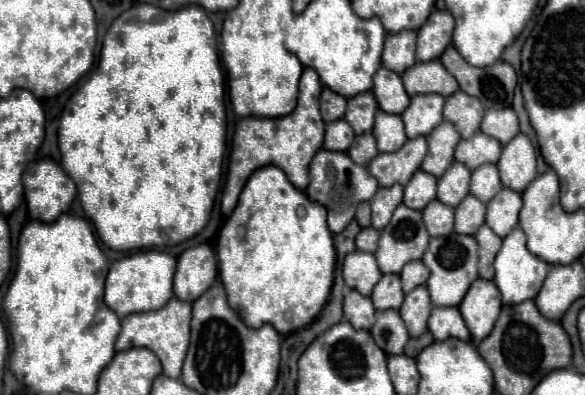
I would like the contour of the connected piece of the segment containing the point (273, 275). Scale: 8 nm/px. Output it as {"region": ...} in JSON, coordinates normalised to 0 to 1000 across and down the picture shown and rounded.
{"region":[[[451,420],[451,425],[441,425],[421,461],[414,491],[410,491],[410,506],[407,506],[407,522],[400,527],[397,547],[388,549],[379,582],[376,582],[376,597],[373,597],[373,618],[369,618],[369,643],[373,643],[373,678],[376,678],[376,714],[390,744],[390,770],[397,785],[403,785],[410,795],[410,805],[417,810],[417,820],[424,820],[427,830],[444,830],[448,820],[465,820],[479,846],[492,846],[492,841],[503,841],[503,835],[513,835],[520,825],[526,825],[544,795],[547,785],[554,780],[561,749],[564,749],[564,729],[568,729],[568,709],[571,709],[571,663],[574,663],[574,638],[571,638],[571,613],[568,613],[568,587],[561,582],[557,572],[557,557],[554,557],[554,527],[547,527],[547,516],[533,516],[526,506],[526,496],[503,476],[496,466],[496,456],[485,446],[485,435],[472,420]]]}

